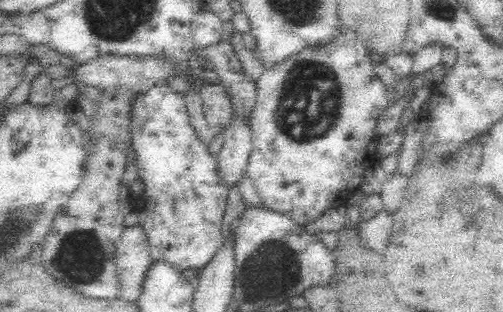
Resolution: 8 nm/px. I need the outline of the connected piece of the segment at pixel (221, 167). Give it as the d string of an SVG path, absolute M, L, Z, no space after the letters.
M233 117L230 126L223 134L223 147L215 154L216 160L216 179L219 185L231 188L238 187L240 180L244 178L244 170L247 167L247 162L251 152L251 140L250 140L250 127L246 121Z

